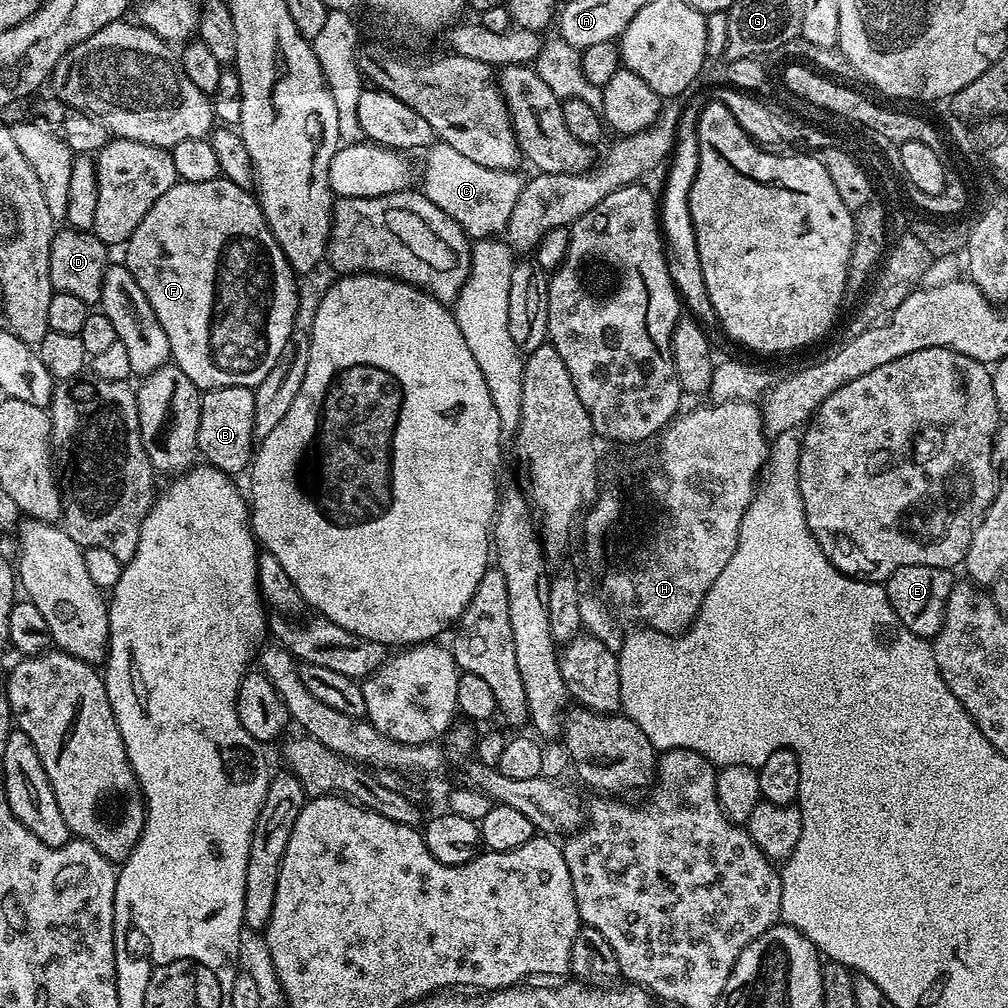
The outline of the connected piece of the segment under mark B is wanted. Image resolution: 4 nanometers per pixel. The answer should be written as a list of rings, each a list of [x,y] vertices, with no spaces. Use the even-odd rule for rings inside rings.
[[[242,386],[207,389],[200,397],[200,417],[198,418],[198,438],[196,447],[213,468],[221,468],[229,474],[237,474],[249,467],[254,455],[254,391]]]

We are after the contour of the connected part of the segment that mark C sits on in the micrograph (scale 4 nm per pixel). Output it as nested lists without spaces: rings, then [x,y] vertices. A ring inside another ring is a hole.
[[[440,141],[431,145],[425,155],[422,185],[425,196],[458,222],[471,239],[487,239],[505,231],[524,185],[524,180],[517,175],[517,171],[480,166],[478,162],[464,157],[454,146]]]

